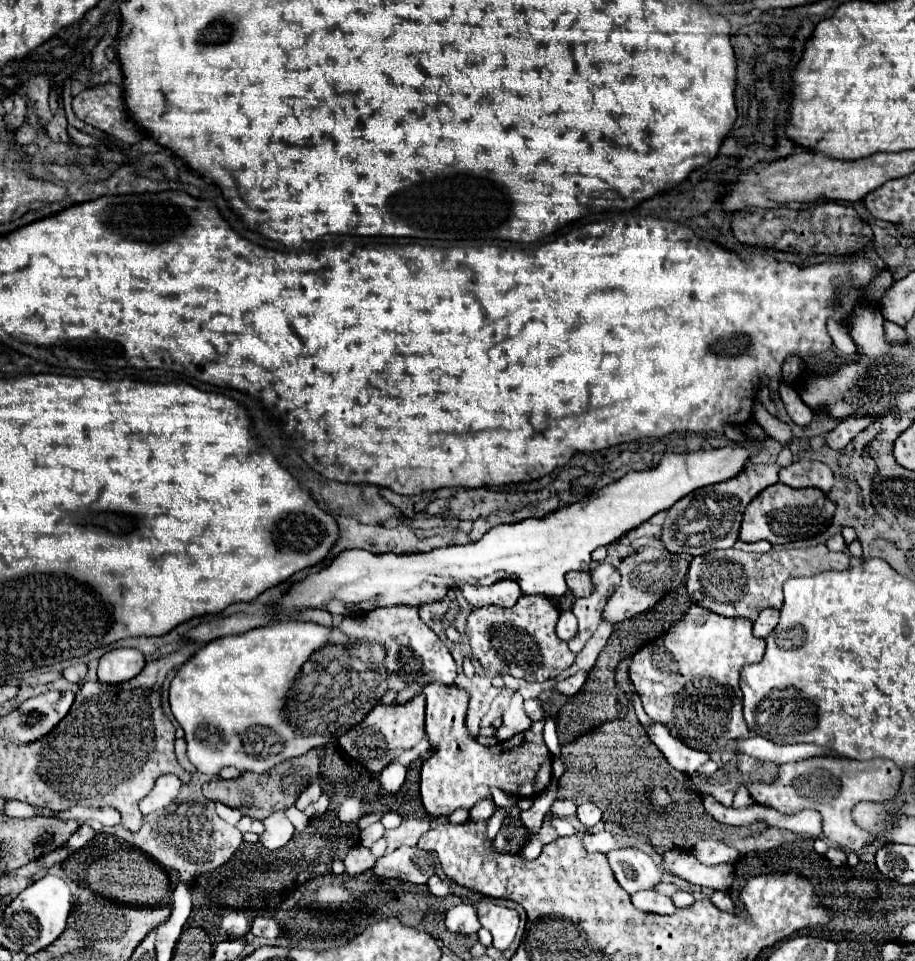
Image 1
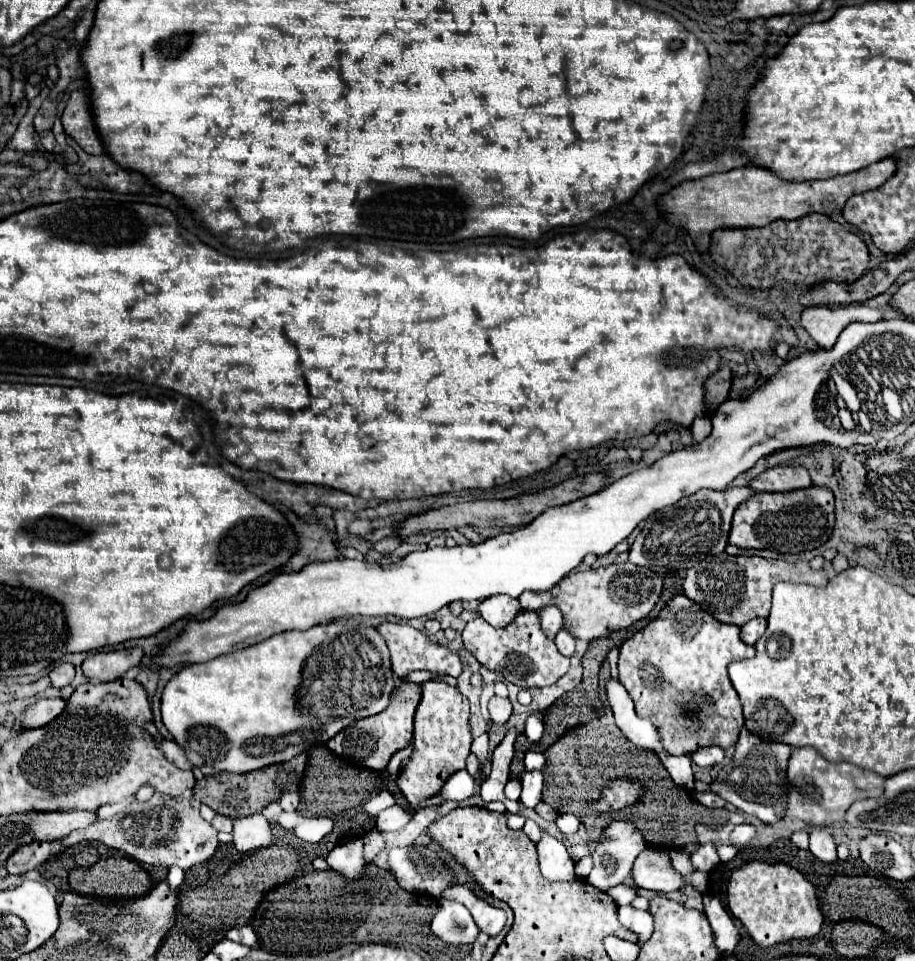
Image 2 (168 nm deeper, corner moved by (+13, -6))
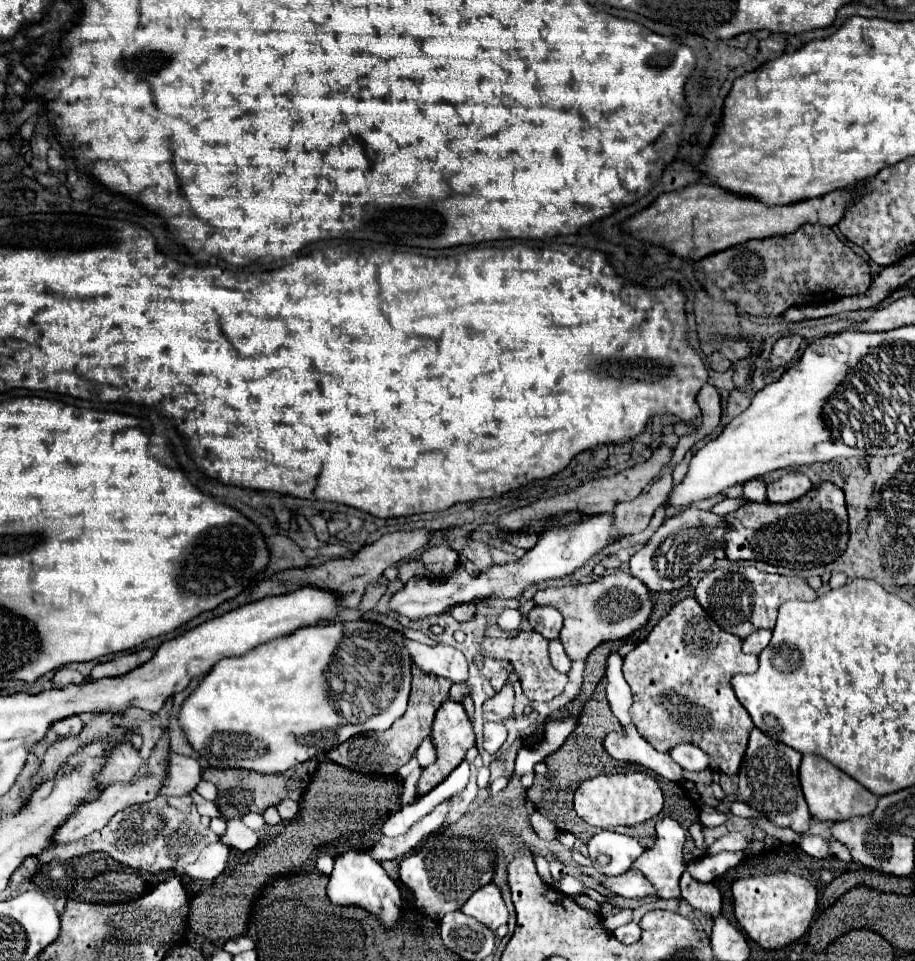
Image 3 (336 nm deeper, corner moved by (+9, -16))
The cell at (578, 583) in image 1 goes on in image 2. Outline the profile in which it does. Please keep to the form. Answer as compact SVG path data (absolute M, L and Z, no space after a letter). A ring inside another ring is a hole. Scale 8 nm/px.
M631 562L609 564L597 570L571 572L549 592L525 592L519 602L525 610L543 610L545 606L557 606L563 612L565 630L573 632L575 638L595 640L611 634L611 630L621 630L633 622L645 618L657 604L663 590L663 578L645 570L645 566L635 566Z

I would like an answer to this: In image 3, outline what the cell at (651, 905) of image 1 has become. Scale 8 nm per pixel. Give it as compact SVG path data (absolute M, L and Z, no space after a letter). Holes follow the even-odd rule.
M629 922L629 924L623 924L623 926L619 926L615 932L613 932L613 936L619 940L619 942L637 942L639 938L641 938L641 928L639 928L639 924L635 924L635 922Z

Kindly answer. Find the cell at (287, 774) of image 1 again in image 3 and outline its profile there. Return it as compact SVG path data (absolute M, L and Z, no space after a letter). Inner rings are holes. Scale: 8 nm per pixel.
M317 758L297 764L283 774L261 774L261 772L245 772L245 770L237 770L237 768L223 770L223 768L209 768L207 766L203 770L203 780L209 780L219 788L217 806L219 806L223 818L229 820L229 818L239 818L247 812L263 812L269 806L277 806L285 798L301 800L305 788L309 786L309 780L315 774L315 768L317 768Z

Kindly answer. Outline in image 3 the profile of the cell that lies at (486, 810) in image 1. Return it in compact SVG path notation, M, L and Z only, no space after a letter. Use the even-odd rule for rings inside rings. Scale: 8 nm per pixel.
M565 876L565 878L557 880L555 884L557 884L557 888L559 888L563 894L567 894L567 896L583 894L583 888L585 888L585 886L583 886L577 878L573 878L573 876Z

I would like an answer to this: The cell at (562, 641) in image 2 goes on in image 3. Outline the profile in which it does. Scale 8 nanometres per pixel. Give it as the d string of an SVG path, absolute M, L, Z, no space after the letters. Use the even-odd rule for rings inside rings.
M551 640L549 642L549 658L551 658L551 664L555 670L567 674L569 668L571 668L571 660L567 658L565 650L563 650L563 644L559 640Z

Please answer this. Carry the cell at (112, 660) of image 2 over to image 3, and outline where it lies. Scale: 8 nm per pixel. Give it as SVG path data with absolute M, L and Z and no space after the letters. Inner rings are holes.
M141 650L141 652L131 652L131 654L125 654L125 656L119 656L119 658L113 658L109 662L103 662L103 664L97 664L91 672L91 678L93 680L99 680L99 678L105 678L105 676L123 676L127 672L131 672L133 668L145 664L149 658L153 656L153 650Z

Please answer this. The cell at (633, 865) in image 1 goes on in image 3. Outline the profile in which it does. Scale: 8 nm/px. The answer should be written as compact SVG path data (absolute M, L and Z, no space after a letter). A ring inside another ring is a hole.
M599 830L589 842L589 858L595 862L599 874L619 876L627 872L635 858L643 854L643 846L629 836L611 832L611 830Z

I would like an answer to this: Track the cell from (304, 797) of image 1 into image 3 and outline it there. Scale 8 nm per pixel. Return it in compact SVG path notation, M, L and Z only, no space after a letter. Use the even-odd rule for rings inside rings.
M281 800L281 802L277 804L277 810L279 810L279 816L281 816L283 820L291 820L291 818L297 816L299 804L293 802L293 800Z

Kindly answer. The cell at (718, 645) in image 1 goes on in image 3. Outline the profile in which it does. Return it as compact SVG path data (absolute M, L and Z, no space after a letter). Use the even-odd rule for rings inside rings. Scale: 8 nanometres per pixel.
M685 598L679 604L675 604L669 610L669 614L663 616L659 624L649 632L649 636L625 656L623 674L633 696L633 724L655 750L669 752L675 744L689 742L699 746L711 758L711 768L719 770L721 774L735 776L747 750L749 732L755 728L755 724L751 716L745 712L743 704L737 700L729 680L739 672L751 674L755 670L757 656L745 654L741 650L741 638L721 630L695 598Z

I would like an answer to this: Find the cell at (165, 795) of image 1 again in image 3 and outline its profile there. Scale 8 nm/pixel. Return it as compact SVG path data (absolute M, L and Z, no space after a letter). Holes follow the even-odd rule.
M171 752L169 760L169 774L167 774L167 786L161 788L163 796L187 796L197 788L202 780L202 766L199 760L179 756Z

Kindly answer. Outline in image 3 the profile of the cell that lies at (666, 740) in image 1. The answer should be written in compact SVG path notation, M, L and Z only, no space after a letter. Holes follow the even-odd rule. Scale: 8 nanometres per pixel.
M611 652L607 658L607 670L605 670L605 678L607 678L607 700L611 704L613 714L619 718L619 722L625 726L631 722L631 692L629 692L629 684L623 678L623 656L619 652Z

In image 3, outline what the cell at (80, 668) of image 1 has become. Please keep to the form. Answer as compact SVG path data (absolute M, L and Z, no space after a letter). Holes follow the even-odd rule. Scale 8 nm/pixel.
M59 668L53 678L55 688L63 688L65 684L83 684L83 682L85 682L83 674L77 670L71 670L71 668Z

